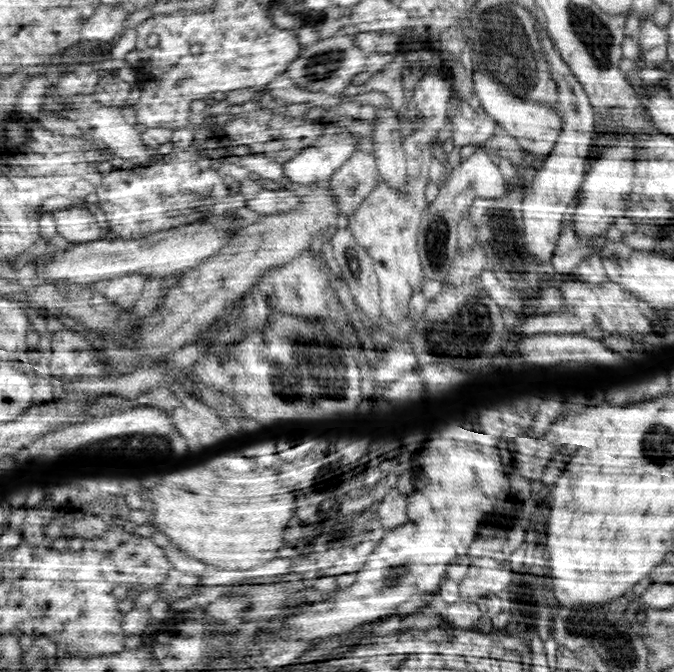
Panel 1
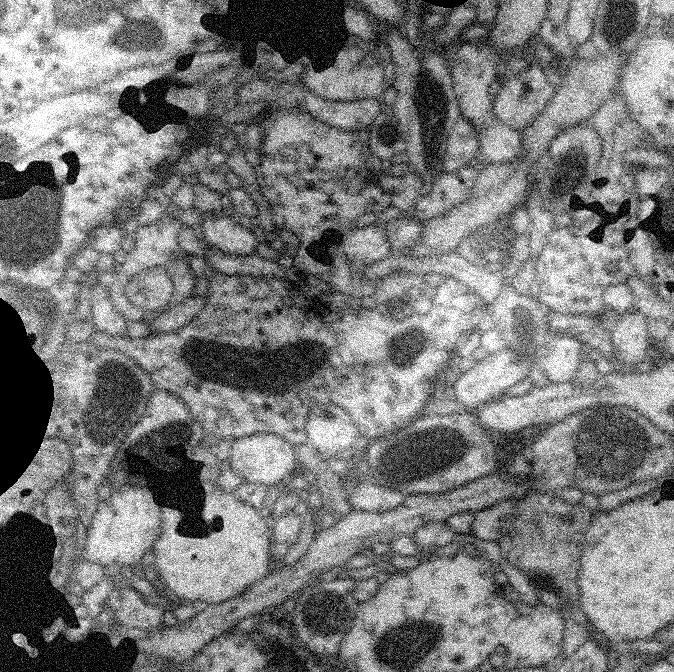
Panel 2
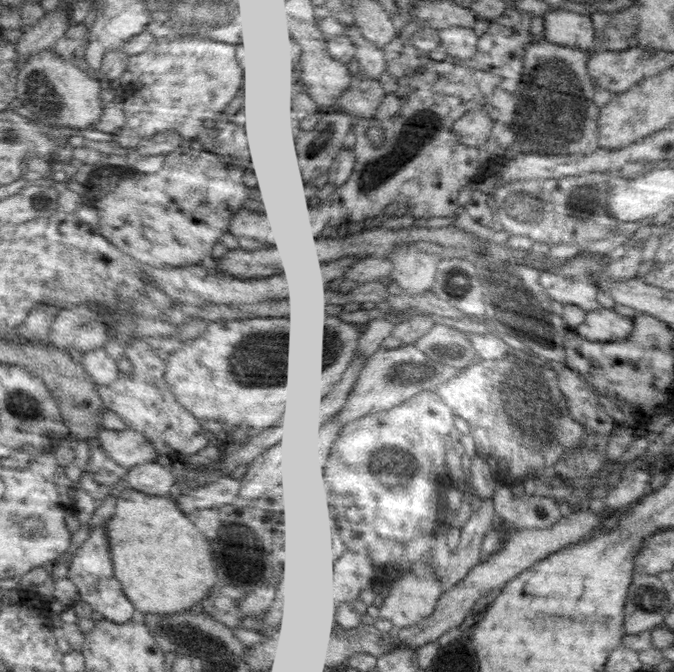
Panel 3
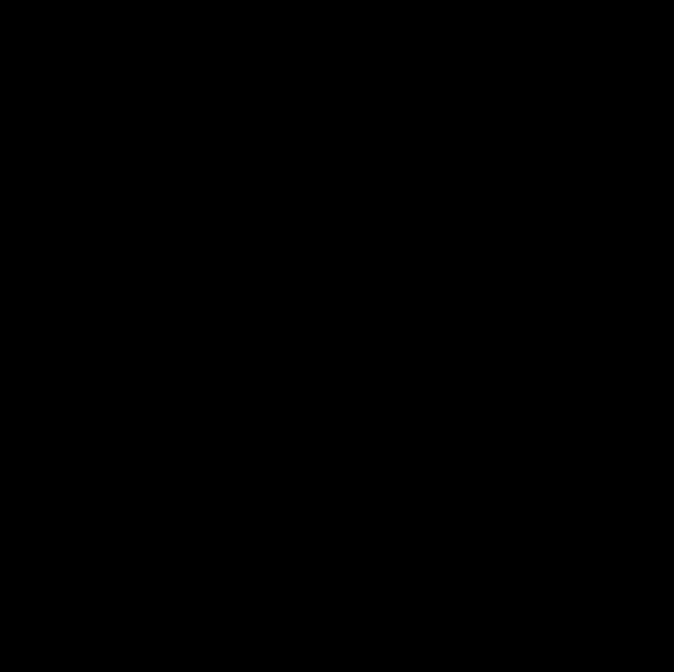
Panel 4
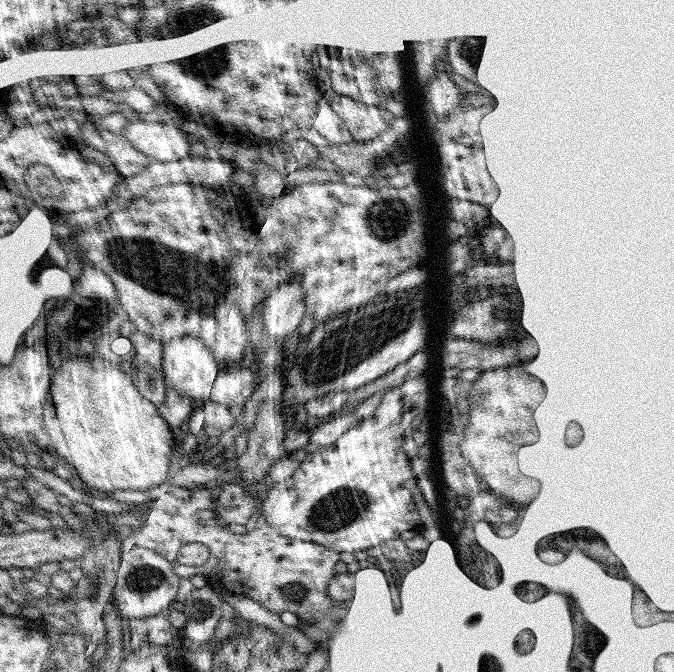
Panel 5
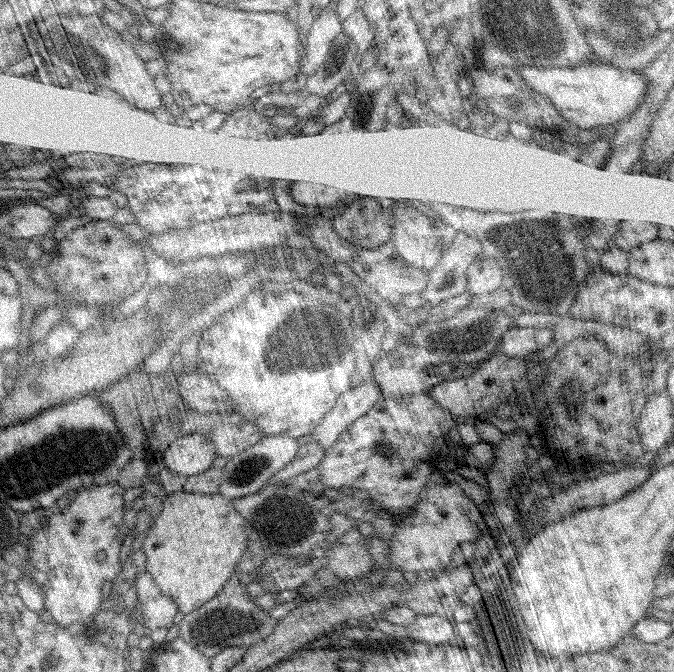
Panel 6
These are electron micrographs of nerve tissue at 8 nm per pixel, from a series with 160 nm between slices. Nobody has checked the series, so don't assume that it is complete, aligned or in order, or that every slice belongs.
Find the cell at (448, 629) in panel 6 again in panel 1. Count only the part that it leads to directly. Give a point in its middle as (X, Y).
(465, 614)

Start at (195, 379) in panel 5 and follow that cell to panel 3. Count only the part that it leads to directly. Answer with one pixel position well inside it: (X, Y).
(125, 449)

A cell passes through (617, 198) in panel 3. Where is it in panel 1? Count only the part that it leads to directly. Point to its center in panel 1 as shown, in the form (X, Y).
(538, 130)

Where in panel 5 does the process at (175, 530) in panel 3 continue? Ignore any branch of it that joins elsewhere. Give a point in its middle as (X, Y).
(105, 430)

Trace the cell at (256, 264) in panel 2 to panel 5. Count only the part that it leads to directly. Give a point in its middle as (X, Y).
(128, 159)

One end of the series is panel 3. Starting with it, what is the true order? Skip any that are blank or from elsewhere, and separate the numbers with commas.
3, 6, 1, 2, 5

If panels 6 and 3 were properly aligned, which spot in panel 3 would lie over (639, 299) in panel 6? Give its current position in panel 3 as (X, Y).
(607, 357)

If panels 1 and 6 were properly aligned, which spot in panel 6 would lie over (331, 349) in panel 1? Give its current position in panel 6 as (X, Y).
(324, 341)

